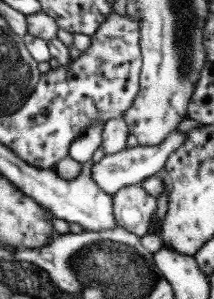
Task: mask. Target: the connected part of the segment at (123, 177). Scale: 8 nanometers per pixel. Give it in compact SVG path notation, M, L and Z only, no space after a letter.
M174 130L164 142L156 144L156 146L141 146L135 148L123 149L121 152L106 155L102 161L94 164L91 169L92 178L104 192L113 195L121 188L138 185L146 178L160 175L163 172L168 158L184 146L183 142L188 136L188 132L179 132Z

